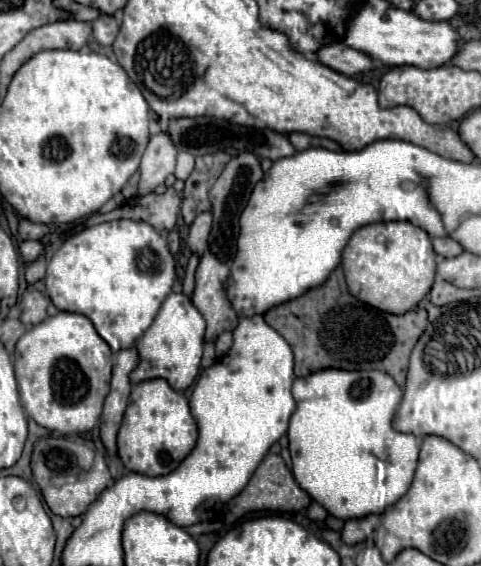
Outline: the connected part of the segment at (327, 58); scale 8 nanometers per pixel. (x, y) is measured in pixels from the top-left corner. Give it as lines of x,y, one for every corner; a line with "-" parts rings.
345,43
325,45
325,49
317,51
317,59
323,65
327,65
331,69
337,69
339,73
349,75
349,77
357,75
357,73
363,73
363,71
369,71
369,69
375,67
373,59
367,53
351,49

